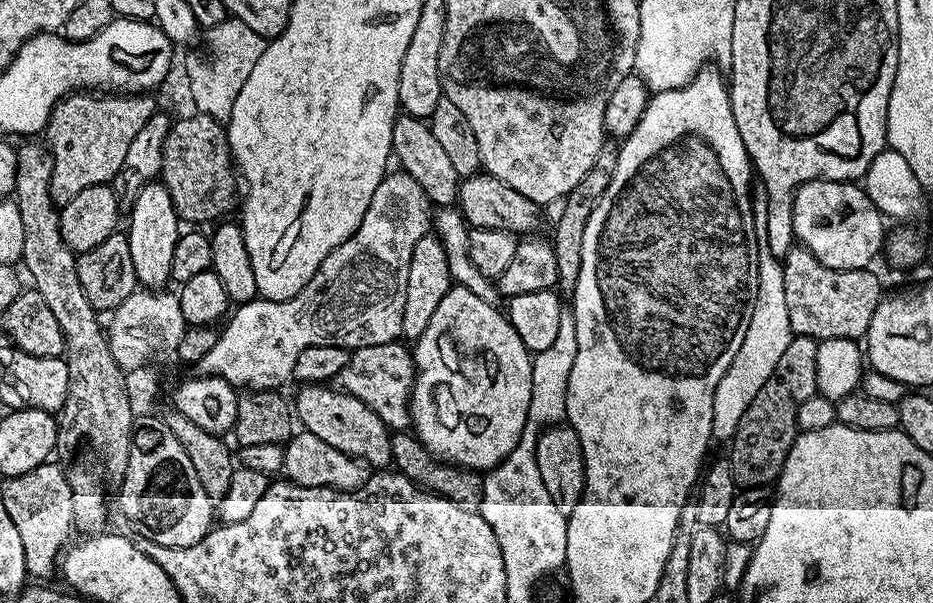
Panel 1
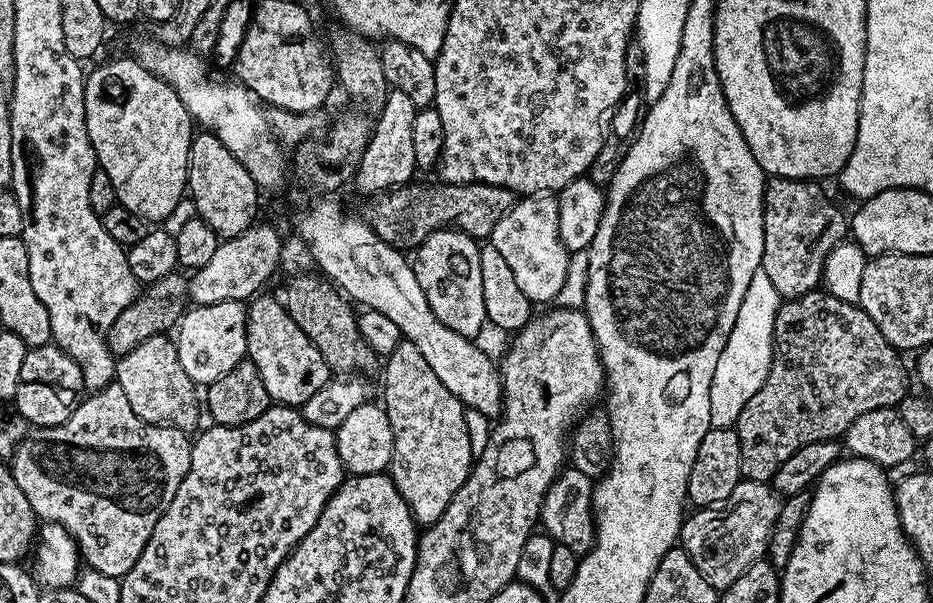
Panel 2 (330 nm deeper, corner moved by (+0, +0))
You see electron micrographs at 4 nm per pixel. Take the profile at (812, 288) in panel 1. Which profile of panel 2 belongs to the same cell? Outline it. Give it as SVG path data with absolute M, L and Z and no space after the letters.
M773 176L764 186L764 249L760 267L774 285L774 290L784 300L793 300L807 292L817 291L824 279L824 263L834 250L849 235L850 220L844 212L820 189L815 180L795 180L785 176Z

